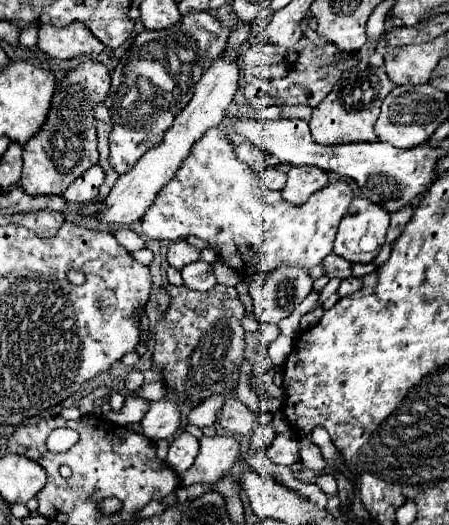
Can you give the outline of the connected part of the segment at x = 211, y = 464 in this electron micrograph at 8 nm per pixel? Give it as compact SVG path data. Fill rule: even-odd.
M203 436L199 444L201 448L195 466L191 466L189 472L183 472L179 476L179 482L183 486L191 486L195 482L219 480L219 476L227 474L229 468L241 456L239 440L235 436L213 436L213 438Z

